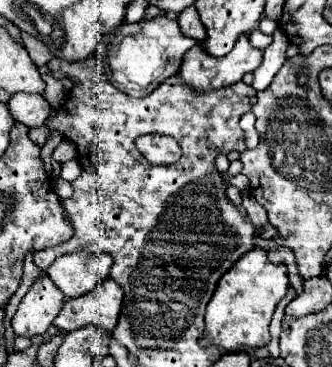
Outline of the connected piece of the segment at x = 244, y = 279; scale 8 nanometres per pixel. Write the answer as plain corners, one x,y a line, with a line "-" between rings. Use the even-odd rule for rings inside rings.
254,247
244,253
232,267
226,271
206,307
204,337
208,343
218,345
224,351
244,351
270,341
270,319
276,305
288,293
288,269
284,263
276,265
268,259
268,251

